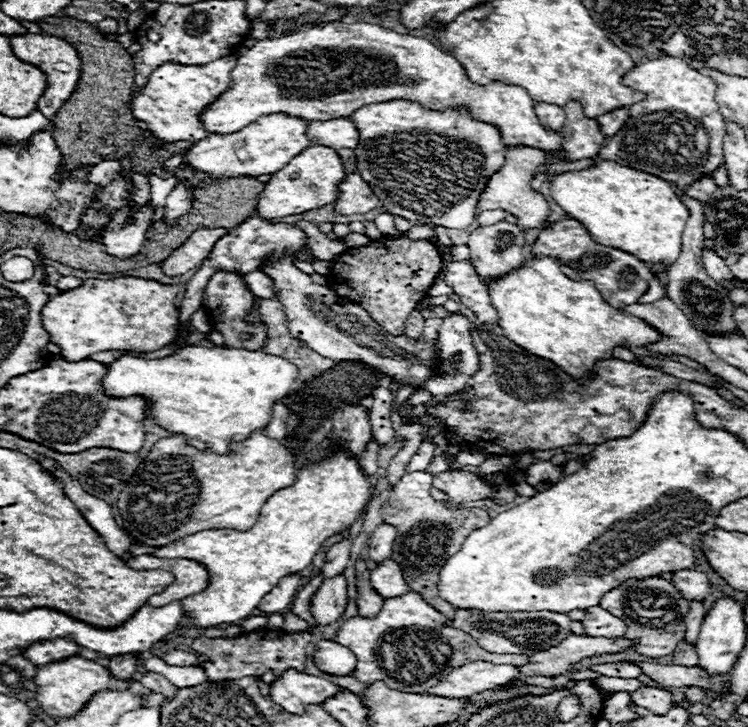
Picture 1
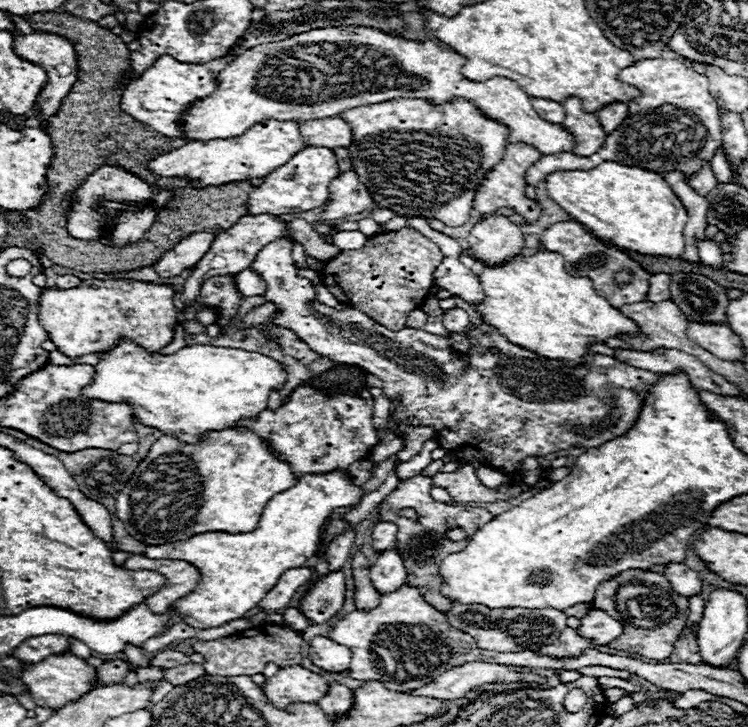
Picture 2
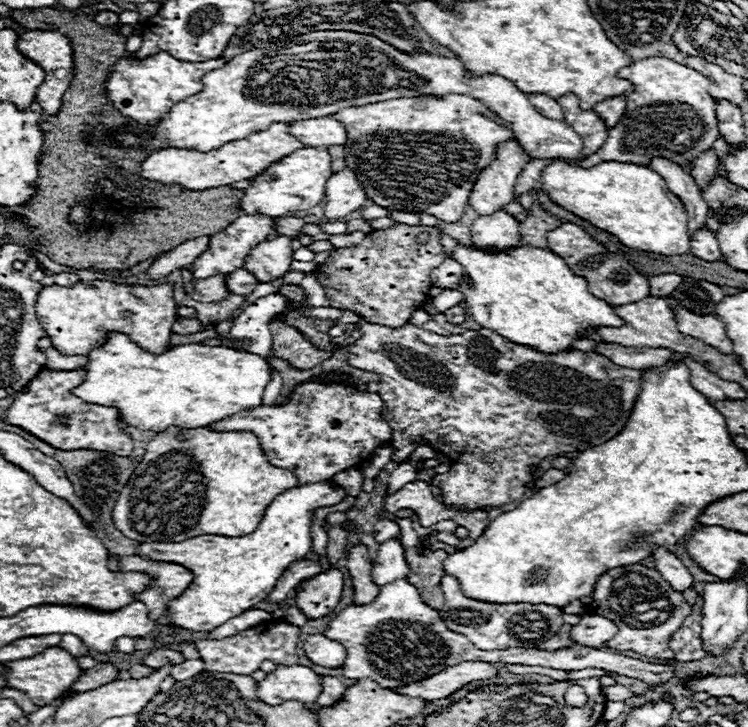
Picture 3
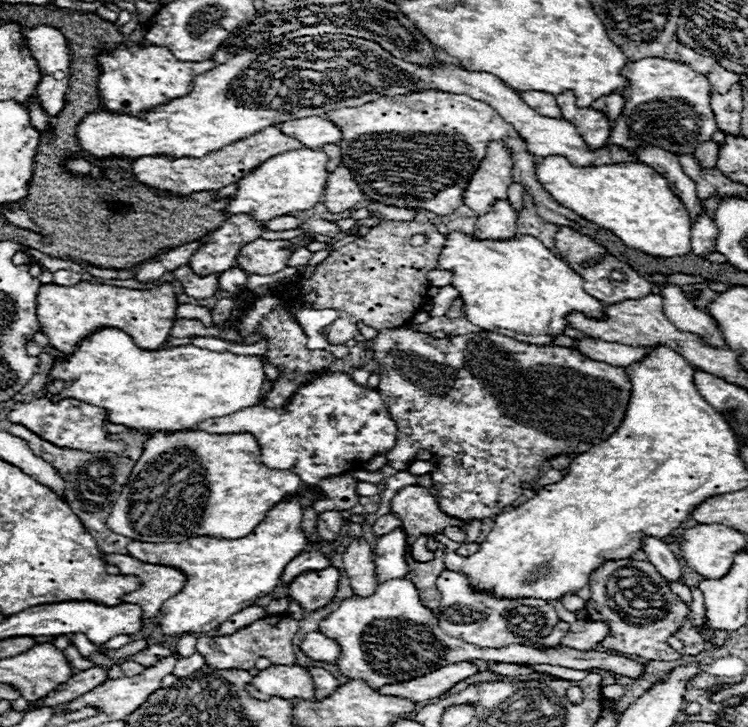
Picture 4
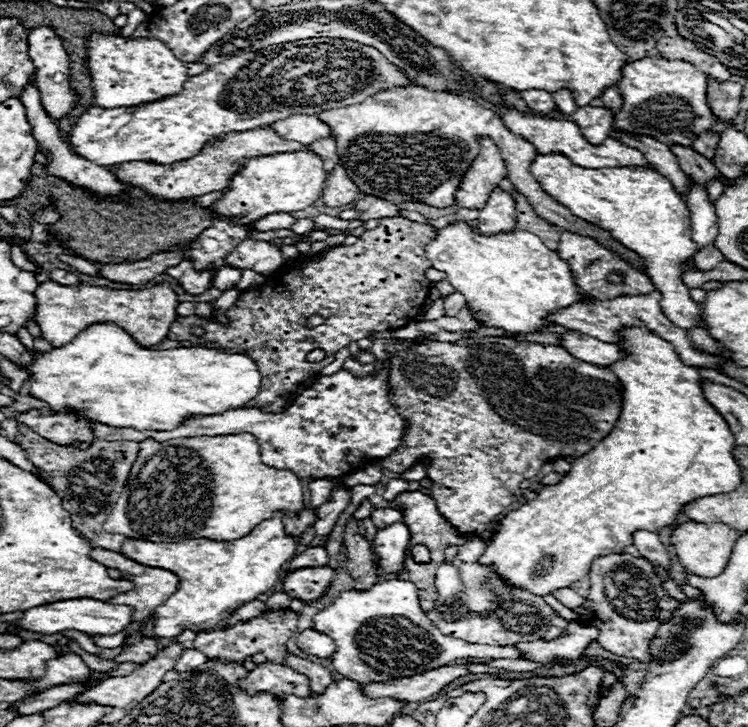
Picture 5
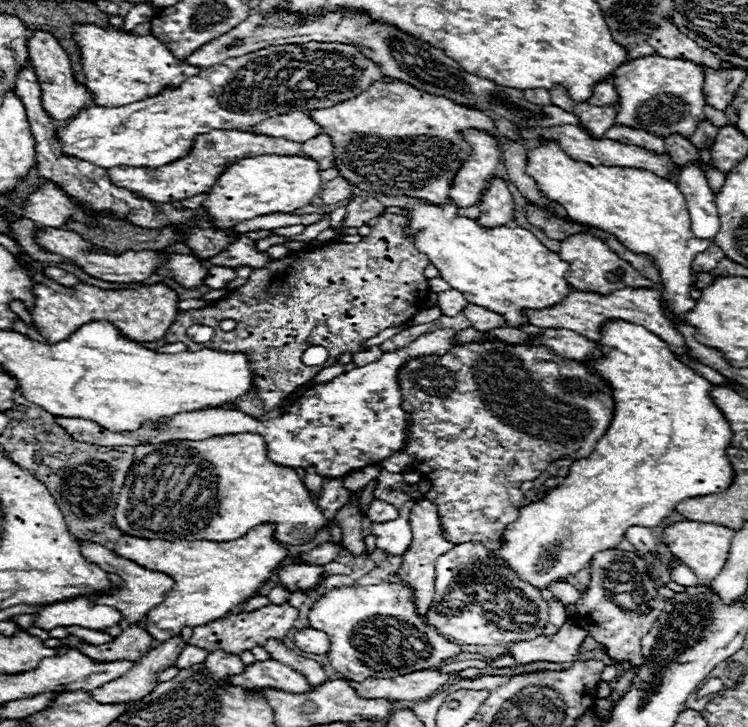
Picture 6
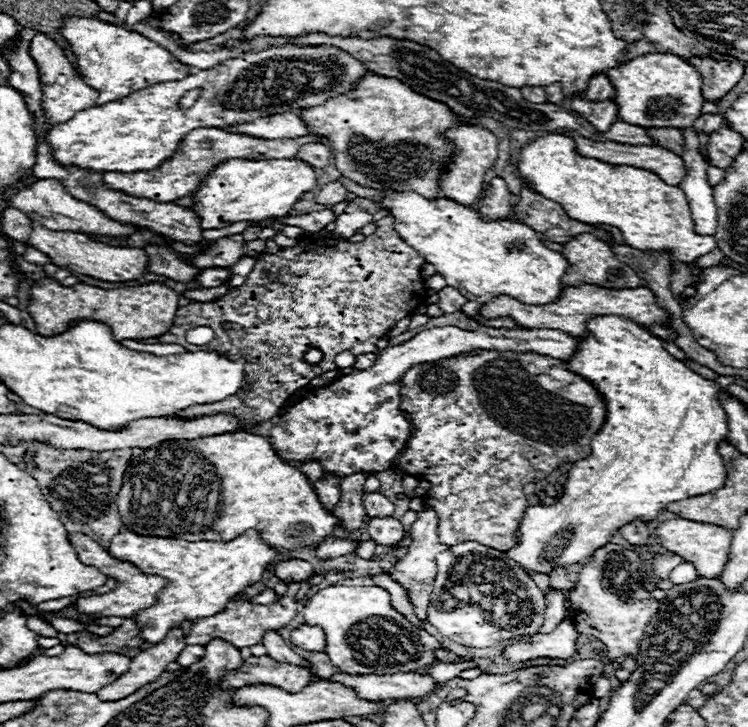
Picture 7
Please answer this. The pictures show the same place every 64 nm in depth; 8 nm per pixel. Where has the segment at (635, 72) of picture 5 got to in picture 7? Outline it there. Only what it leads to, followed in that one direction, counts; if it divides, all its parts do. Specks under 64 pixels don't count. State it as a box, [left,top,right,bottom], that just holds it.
[606,52,702,128]

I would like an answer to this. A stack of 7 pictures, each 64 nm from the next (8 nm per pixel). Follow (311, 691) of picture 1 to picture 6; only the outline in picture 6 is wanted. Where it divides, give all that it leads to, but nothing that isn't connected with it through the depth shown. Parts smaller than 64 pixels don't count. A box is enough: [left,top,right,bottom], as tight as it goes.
[228,660,310,694]

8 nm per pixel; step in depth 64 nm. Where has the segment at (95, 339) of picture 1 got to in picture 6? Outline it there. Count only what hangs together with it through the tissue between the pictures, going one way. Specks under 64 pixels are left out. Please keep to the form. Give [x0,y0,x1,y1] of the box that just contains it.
[30,278,178,342]

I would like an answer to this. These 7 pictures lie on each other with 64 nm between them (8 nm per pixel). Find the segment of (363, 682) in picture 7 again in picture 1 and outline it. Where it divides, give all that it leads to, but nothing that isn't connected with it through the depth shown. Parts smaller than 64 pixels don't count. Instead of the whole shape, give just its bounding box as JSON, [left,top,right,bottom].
[426,662,552,698]

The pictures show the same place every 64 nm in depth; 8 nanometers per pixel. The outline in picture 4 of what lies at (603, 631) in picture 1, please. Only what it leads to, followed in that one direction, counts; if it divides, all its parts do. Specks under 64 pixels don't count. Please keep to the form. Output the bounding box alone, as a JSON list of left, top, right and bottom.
[558,620,608,652]

